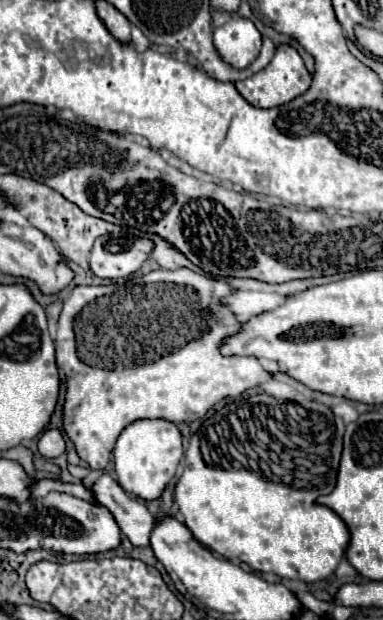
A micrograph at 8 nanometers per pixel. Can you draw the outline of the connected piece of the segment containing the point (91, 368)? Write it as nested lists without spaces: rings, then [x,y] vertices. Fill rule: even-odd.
[[[181,267],[181,269],[175,269],[175,271],[165,271],[165,269],[159,269],[159,271],[151,271],[147,275],[141,275],[141,277],[133,277],[129,279],[125,285],[117,285],[117,283],[111,283],[111,285],[99,285],[99,287],[85,287],[85,285],[79,285],[71,291],[71,295],[65,299],[63,303],[63,311],[61,311],[61,317],[59,317],[59,325],[57,325],[57,337],[55,337],[55,349],[57,349],[57,365],[61,367],[63,375],[67,377],[67,395],[65,395],[65,407],[63,407],[63,413],[65,413],[65,419],[63,419],[63,425],[65,425],[65,431],[69,435],[69,439],[75,443],[75,449],[79,453],[79,457],[83,461],[89,463],[91,469],[105,469],[107,467],[107,459],[111,457],[111,451],[113,451],[113,445],[115,445],[115,439],[119,437],[119,433],[133,421],[137,419],[167,419],[171,423],[191,423],[191,421],[197,421],[197,419],[203,419],[207,415],[207,411],[219,403],[221,399],[225,397],[239,397],[241,393],[245,393],[247,389],[253,389],[253,387],[259,387],[263,383],[267,383],[271,379],[269,371],[263,369],[263,365],[259,363],[257,357],[245,357],[245,355],[231,355],[231,357],[225,357],[221,355],[219,347],[221,343],[239,333],[241,325],[237,321],[237,317],[229,311],[227,305],[221,303],[223,299],[223,293],[227,289],[233,289],[229,287],[225,281],[221,279],[215,279],[215,277],[209,277],[209,275],[199,275],[187,267]],[[157,343],[173,343],[173,353],[167,353],[163,357],[157,355]]]

